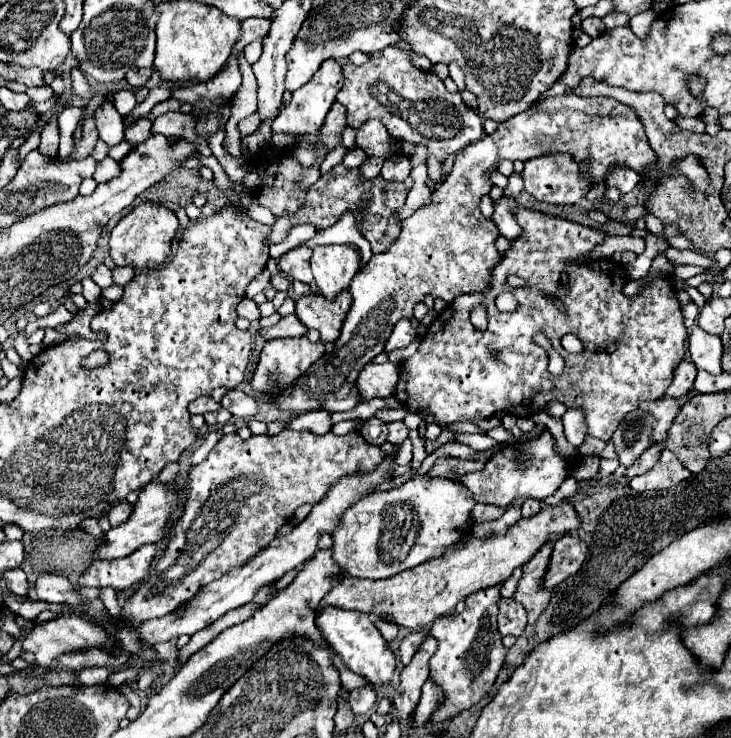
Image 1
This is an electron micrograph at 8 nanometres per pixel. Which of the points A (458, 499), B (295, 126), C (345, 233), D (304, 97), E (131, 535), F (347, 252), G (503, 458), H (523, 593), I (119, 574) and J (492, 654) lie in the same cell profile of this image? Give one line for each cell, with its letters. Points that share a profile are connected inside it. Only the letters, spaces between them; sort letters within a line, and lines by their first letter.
A
B D
C
E
F
G
H
I
J

